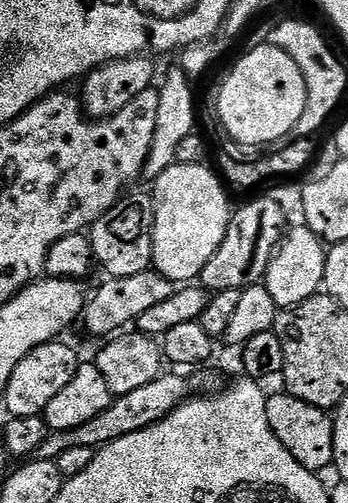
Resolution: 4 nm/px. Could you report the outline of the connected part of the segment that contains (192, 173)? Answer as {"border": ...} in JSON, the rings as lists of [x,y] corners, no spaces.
{"border":[[[175,162],[154,181],[156,216],[152,230],[152,267],[174,285],[199,280],[202,269],[206,269],[206,261],[218,253],[218,245],[222,245],[234,214],[233,208],[228,208],[229,192],[221,176],[209,167],[204,163],[182,165]]]}

